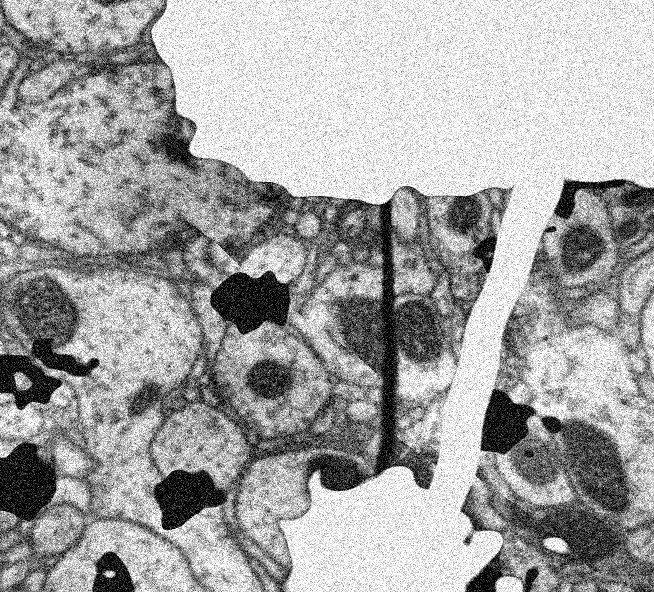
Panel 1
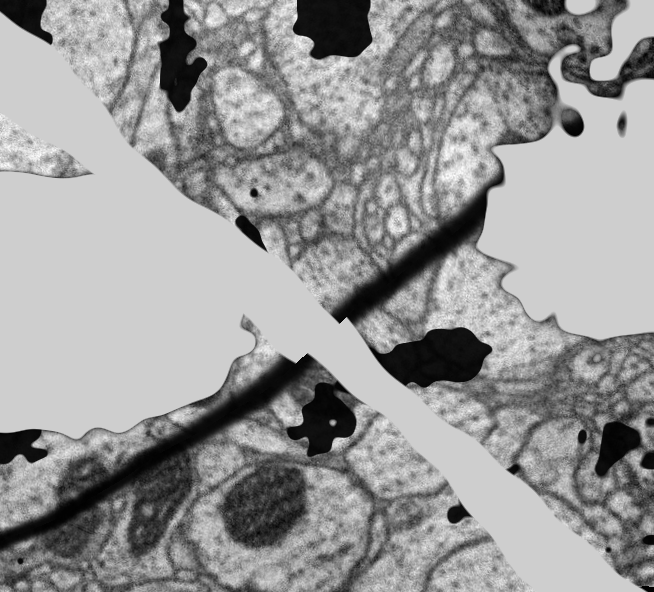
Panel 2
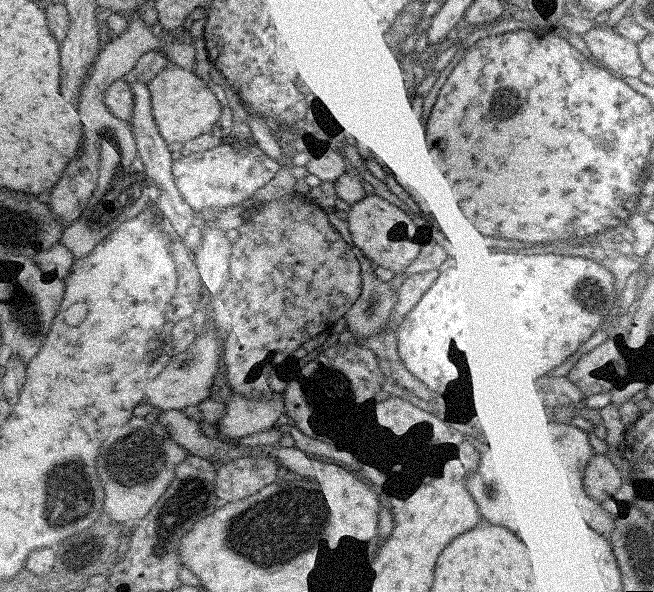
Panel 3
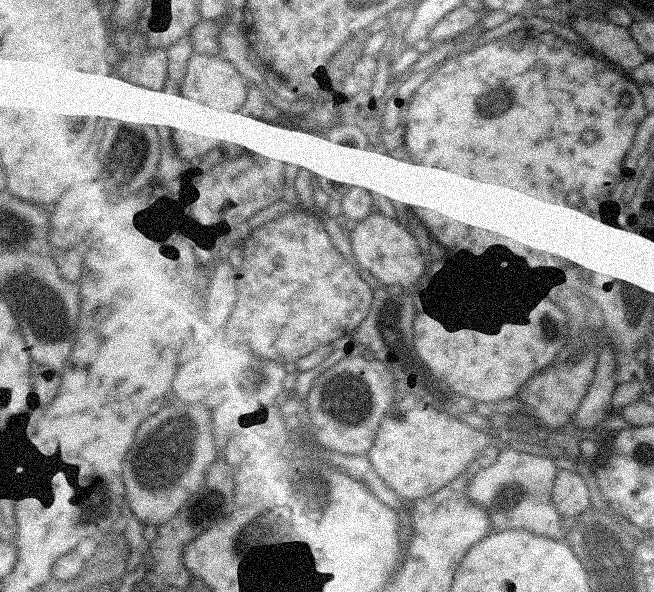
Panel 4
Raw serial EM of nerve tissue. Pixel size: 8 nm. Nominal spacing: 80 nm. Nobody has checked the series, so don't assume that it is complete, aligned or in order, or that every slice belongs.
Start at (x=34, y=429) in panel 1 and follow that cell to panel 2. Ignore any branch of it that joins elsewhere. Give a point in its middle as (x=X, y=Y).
(x=651, y=389)

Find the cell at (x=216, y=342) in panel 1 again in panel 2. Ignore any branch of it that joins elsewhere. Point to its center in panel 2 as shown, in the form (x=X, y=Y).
(x=408, y=304)

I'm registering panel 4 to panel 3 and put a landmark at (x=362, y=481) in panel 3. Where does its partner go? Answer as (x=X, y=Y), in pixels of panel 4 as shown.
(x=375, y=498)

